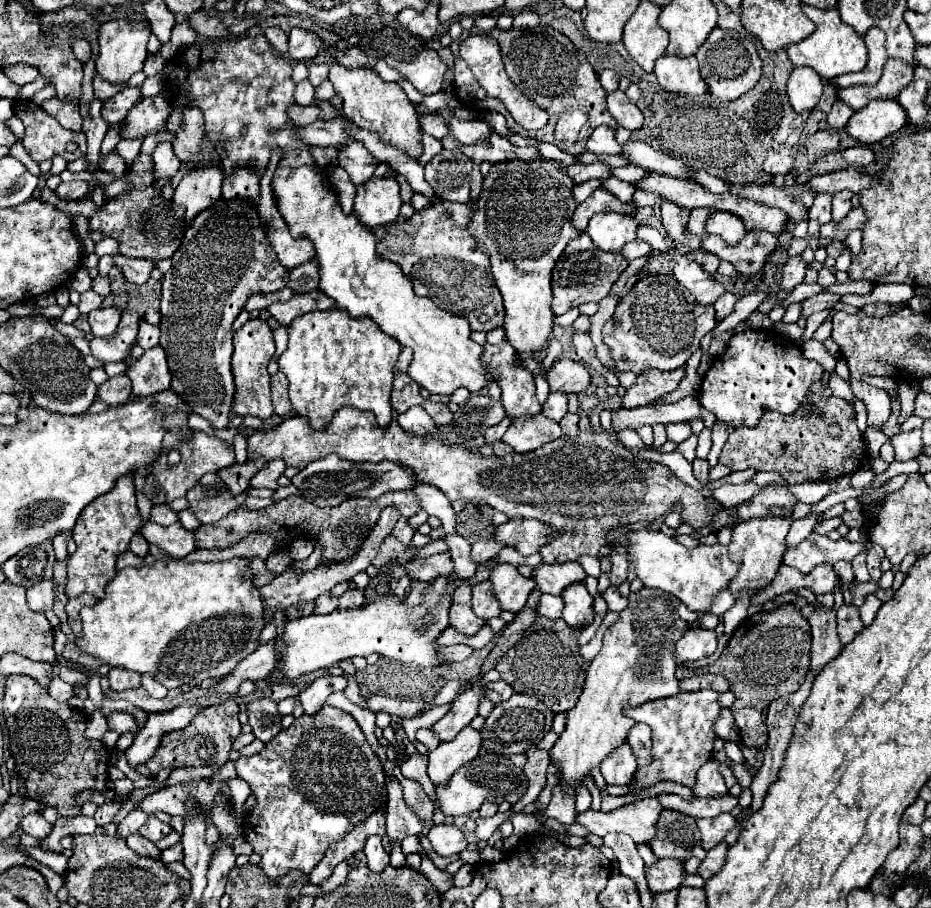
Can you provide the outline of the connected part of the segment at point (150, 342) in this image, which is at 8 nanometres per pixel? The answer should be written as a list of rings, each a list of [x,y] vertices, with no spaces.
[[[141,324],[139,325],[139,332],[137,336],[137,344],[144,350],[150,349],[159,344],[160,329],[153,324]]]

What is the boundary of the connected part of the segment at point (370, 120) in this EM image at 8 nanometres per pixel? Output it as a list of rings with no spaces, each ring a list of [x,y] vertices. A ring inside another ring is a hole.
[[[330,63],[330,73],[328,79],[332,81],[336,93],[344,101],[344,115],[354,121],[358,127],[376,131],[384,141],[392,143],[394,147],[402,149],[410,157],[420,157],[420,123],[418,123],[418,113],[414,105],[408,101],[406,93],[398,83],[386,83],[376,71],[368,67],[360,69],[346,69],[340,63]]]

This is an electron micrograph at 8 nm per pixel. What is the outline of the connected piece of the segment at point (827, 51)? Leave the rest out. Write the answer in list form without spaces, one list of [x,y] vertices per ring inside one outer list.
[[[802,5],[802,11],[814,21],[816,25],[816,31],[806,37],[804,41],[796,43],[796,45],[790,45],[786,49],[788,53],[788,59],[800,67],[800,65],[806,65],[806,67],[812,67],[822,79],[826,81],[832,81],[834,77],[838,75],[844,75],[844,73],[856,73],[856,71],[862,71],[866,67],[866,61],[868,61],[868,49],[866,49],[866,43],[864,39],[846,23],[842,23],[840,15],[836,9],[818,9],[818,7],[810,7],[810,5]]]

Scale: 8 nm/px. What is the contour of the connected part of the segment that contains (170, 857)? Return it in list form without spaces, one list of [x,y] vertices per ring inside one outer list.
[[[180,843],[165,849],[161,852],[161,860],[167,864],[171,862],[182,862],[183,861],[183,848]]]

